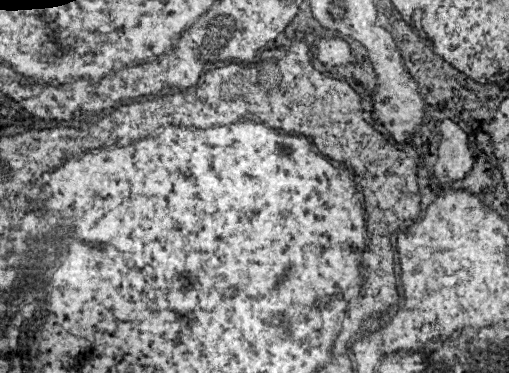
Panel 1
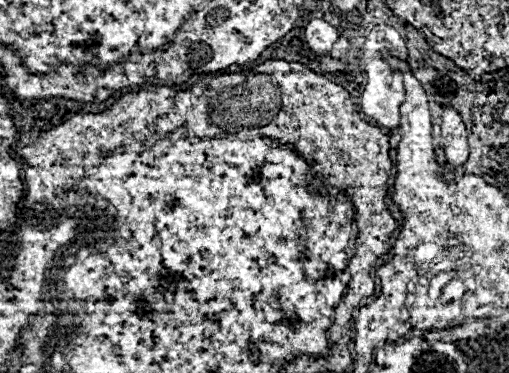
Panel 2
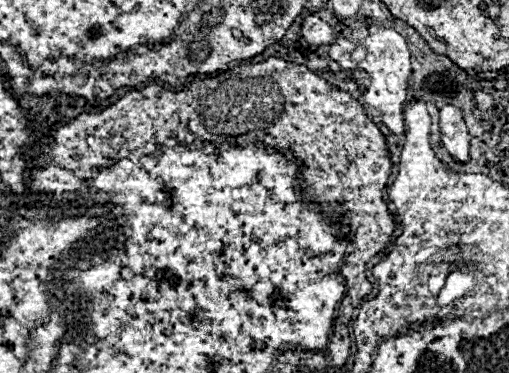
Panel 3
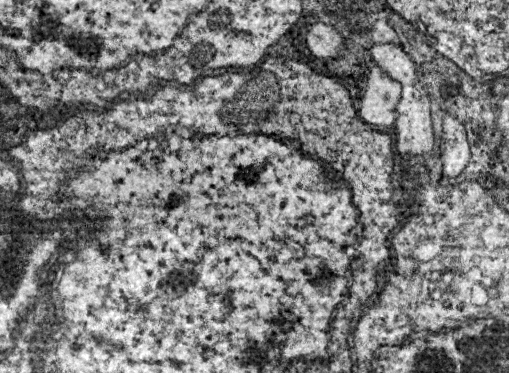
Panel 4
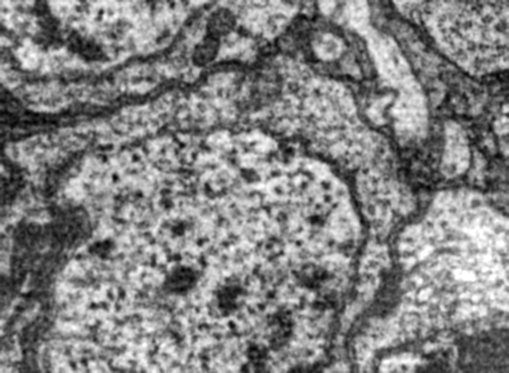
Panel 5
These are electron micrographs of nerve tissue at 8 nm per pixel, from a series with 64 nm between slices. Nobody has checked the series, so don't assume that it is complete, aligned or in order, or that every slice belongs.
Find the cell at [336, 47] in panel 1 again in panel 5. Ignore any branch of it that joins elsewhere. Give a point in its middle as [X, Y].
[328, 47]

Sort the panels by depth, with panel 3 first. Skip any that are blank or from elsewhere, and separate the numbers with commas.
3, 2, 4, 5, 1

